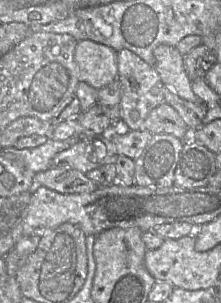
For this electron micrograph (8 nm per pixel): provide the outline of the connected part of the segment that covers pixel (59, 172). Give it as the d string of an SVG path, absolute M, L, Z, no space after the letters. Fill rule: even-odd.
M50 168L38 172L33 178L34 187L46 187L61 194L84 194L96 191L99 186L86 174L66 168Z

